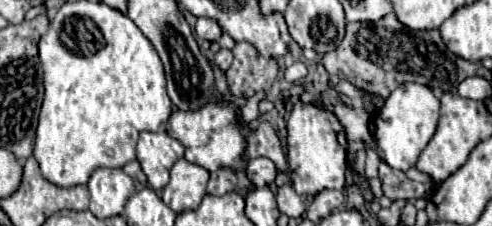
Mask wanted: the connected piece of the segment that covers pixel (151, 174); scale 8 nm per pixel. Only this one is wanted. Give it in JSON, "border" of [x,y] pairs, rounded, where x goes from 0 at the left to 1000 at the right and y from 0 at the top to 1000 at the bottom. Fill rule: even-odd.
{"border":[[[335,575],[283,593],[278,708],[311,841],[327,841],[339,823],[343,752],[368,690],[372,690],[368,628],[348,611]]]}

